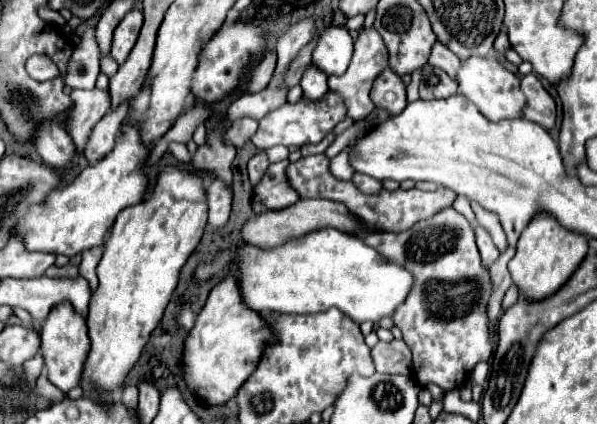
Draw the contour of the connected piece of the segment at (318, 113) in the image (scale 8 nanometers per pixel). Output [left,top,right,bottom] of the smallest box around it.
[252,91,346,151]

